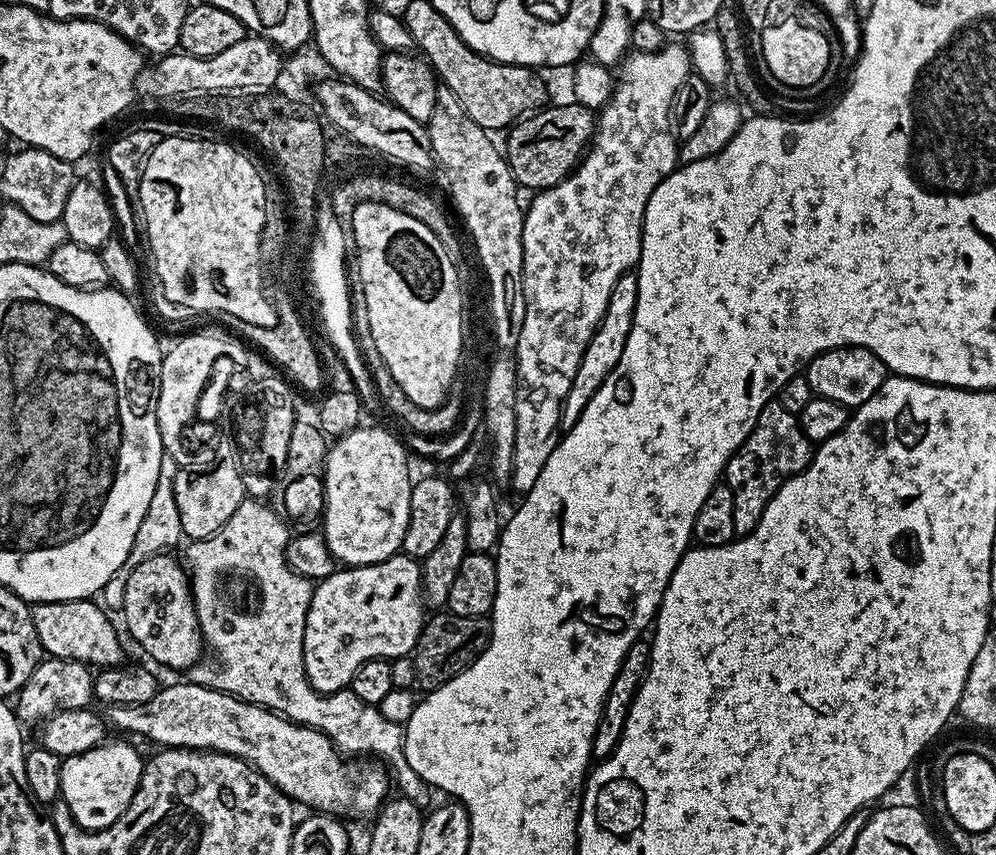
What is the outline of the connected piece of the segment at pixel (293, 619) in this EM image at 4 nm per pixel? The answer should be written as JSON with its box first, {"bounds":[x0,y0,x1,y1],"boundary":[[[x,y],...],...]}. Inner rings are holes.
{"bounds":[186,498,434,810],"boundary":[[[246,498],[238,506],[238,510],[234,510],[234,514],[230,514],[230,518],[222,526],[222,530],[218,530],[210,538],[205,540],[193,540],[187,546],[188,548],[188,564],[186,560],[186,568],[190,573],[190,583],[192,585],[192,600],[196,604],[196,617],[198,618],[198,626],[200,627],[200,635],[204,638],[207,651],[212,652],[212,656],[220,664],[207,664],[201,662],[187,669],[186,676],[191,683],[201,684],[207,688],[213,688],[219,692],[225,692],[231,696],[236,696],[239,700],[245,700],[247,704],[257,704],[263,708],[268,708],[271,712],[279,712],[281,716],[285,716],[288,720],[293,720],[295,724],[304,724],[307,728],[316,728],[320,732],[324,732],[332,739],[333,744],[340,749],[341,753],[347,754],[352,758],[379,758],[386,762],[387,767],[394,773],[394,780],[400,783],[400,788],[405,797],[410,800],[415,800],[416,805],[421,810],[428,810],[433,807],[434,800],[431,800],[430,789],[424,781],[418,778],[418,774],[414,774],[414,770],[410,770],[410,766],[406,762],[406,754],[404,753],[404,729],[401,725],[395,724],[392,721],[387,721],[380,713],[379,707],[375,704],[367,704],[362,702],[362,698],[358,698],[351,690],[342,692],[315,692],[310,686],[310,682],[306,678],[306,670],[304,669],[304,631],[306,630],[306,614],[310,610],[310,602],[312,601],[312,589],[314,587],[313,581],[307,580],[305,576],[299,576],[298,573],[293,572],[291,566],[286,562],[286,546],[290,539],[290,528],[286,523],[283,515],[275,507],[267,508],[265,501],[260,498]],[[227,572],[241,572],[244,576],[249,576],[250,579],[256,580],[256,588],[260,591],[260,605],[257,606],[253,612],[243,612],[240,608],[235,608],[230,601],[224,600],[224,596],[220,593],[220,579],[223,578]]]}

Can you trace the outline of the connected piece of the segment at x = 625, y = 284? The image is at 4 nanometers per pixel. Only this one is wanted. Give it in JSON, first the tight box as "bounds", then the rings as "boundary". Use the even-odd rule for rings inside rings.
{"bounds":[560,274,638,430],"boundary":[[[626,274],[614,282],[614,290],[610,290],[610,302],[600,319],[600,325],[594,330],[586,350],[582,354],[582,362],[578,366],[578,374],[574,374],[574,382],[570,394],[566,394],[564,405],[560,411],[560,427],[567,430],[578,422],[582,410],[594,398],[598,386],[618,366],[618,358],[622,358],[622,350],[626,350],[626,338],[630,338],[630,326],[634,322],[634,310],[638,302],[638,282],[635,275]]]}

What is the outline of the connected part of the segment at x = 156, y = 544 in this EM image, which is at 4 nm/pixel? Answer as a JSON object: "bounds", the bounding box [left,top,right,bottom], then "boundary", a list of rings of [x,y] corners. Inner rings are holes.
{"bounds":[98,456,184,614],"boundary":[[[164,456],[162,466],[158,470],[158,486],[154,486],[154,494],[150,498],[150,507],[146,509],[146,514],[142,517],[142,526],[138,526],[138,534],[134,534],[134,546],[130,546],[130,554],[126,562],[106,582],[106,586],[98,594],[98,600],[109,613],[116,614],[124,607],[124,595],[126,594],[126,582],[136,566],[142,566],[146,558],[158,556],[172,550],[179,540],[182,540],[184,531],[182,530],[182,517],[178,515],[178,502],[174,502],[174,478],[178,471],[178,466],[174,458]]]}

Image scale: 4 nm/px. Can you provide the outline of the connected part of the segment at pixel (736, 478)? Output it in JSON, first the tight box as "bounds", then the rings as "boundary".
{"bounds":[722,402,814,536],"boundary":[[[778,402],[768,404],[758,414],[754,430],[738,446],[738,450],[728,459],[722,477],[734,494],[734,530],[736,536],[749,536],[762,518],[768,499],[780,489],[781,484],[794,474],[803,472],[812,460],[814,445],[806,438],[797,413],[786,410]]]}

